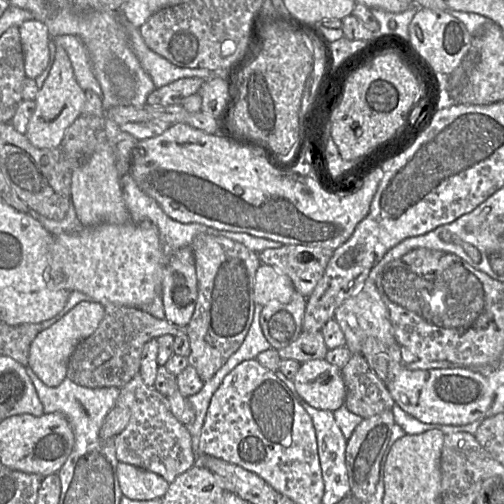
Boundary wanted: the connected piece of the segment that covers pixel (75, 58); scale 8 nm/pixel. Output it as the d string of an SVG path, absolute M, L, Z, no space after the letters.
M59 35L52 38L52 41L66 51L79 86L84 91L92 90L101 98L102 90L94 75L90 55L83 41L75 35Z

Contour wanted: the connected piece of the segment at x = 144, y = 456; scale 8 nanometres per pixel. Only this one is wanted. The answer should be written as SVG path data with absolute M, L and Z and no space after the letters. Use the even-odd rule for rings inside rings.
M140 374L120 388L116 406L128 408L131 413L128 425L113 438L119 462L158 474L169 484L197 463L188 428L171 413L167 397L154 386L147 386Z

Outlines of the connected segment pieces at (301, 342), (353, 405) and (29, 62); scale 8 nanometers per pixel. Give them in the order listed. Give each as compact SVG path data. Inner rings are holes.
M302 332L291 344L277 350L280 358L292 359L304 363L314 359L324 359L328 348L321 332Z
M352 354L341 368L346 387L344 406L363 419L391 410L395 402L376 372L361 354Z
M39 20L24 21L19 27L24 70L27 78L35 79L49 61L48 43L51 39L47 25Z

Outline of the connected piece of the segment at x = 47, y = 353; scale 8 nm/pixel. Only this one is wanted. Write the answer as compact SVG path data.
M81 301L50 327L37 334L29 349L28 366L45 385L56 387L66 378L71 354L82 340L95 332L104 313L103 304Z

